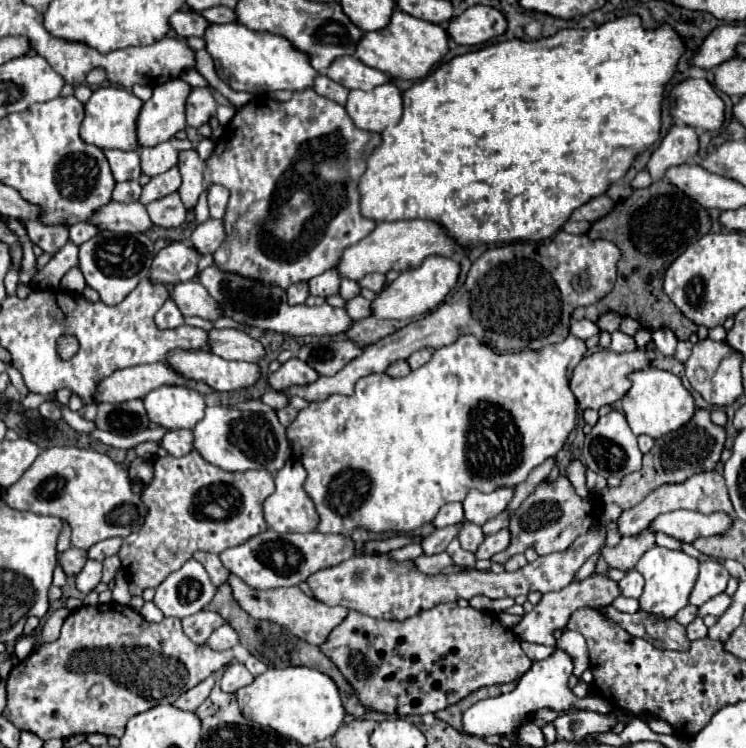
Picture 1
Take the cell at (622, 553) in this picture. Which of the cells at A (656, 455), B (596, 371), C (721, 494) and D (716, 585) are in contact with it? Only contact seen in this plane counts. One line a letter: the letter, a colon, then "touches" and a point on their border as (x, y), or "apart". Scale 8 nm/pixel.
A: apart
B: apart
C: touches (634, 535)
D: apart

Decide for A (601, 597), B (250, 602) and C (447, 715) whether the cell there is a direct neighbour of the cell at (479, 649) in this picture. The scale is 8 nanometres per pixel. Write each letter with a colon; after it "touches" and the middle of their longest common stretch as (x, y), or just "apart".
A: touches (516, 634)
B: touches (332, 629)
C: touches (474, 691)

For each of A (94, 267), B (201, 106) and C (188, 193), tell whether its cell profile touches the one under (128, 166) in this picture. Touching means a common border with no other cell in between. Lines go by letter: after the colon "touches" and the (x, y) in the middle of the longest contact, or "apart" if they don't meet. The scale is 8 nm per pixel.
A: apart
B: apart
C: apart

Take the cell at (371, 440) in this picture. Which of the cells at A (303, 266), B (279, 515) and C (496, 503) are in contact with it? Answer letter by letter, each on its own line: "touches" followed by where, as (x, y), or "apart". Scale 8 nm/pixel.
A: apart
B: touches (306, 492)
C: touches (485, 492)

